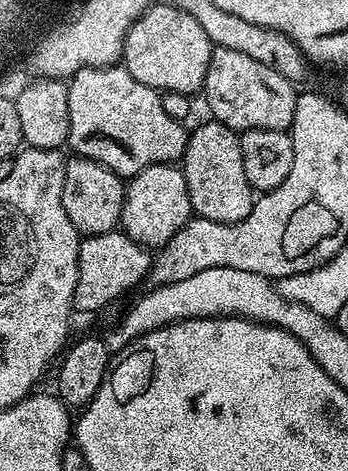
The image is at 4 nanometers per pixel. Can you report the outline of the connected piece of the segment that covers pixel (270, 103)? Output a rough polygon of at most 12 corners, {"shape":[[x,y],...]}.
{"shape":[[213,47],[202,96],[237,132],[291,129],[295,85]]}

